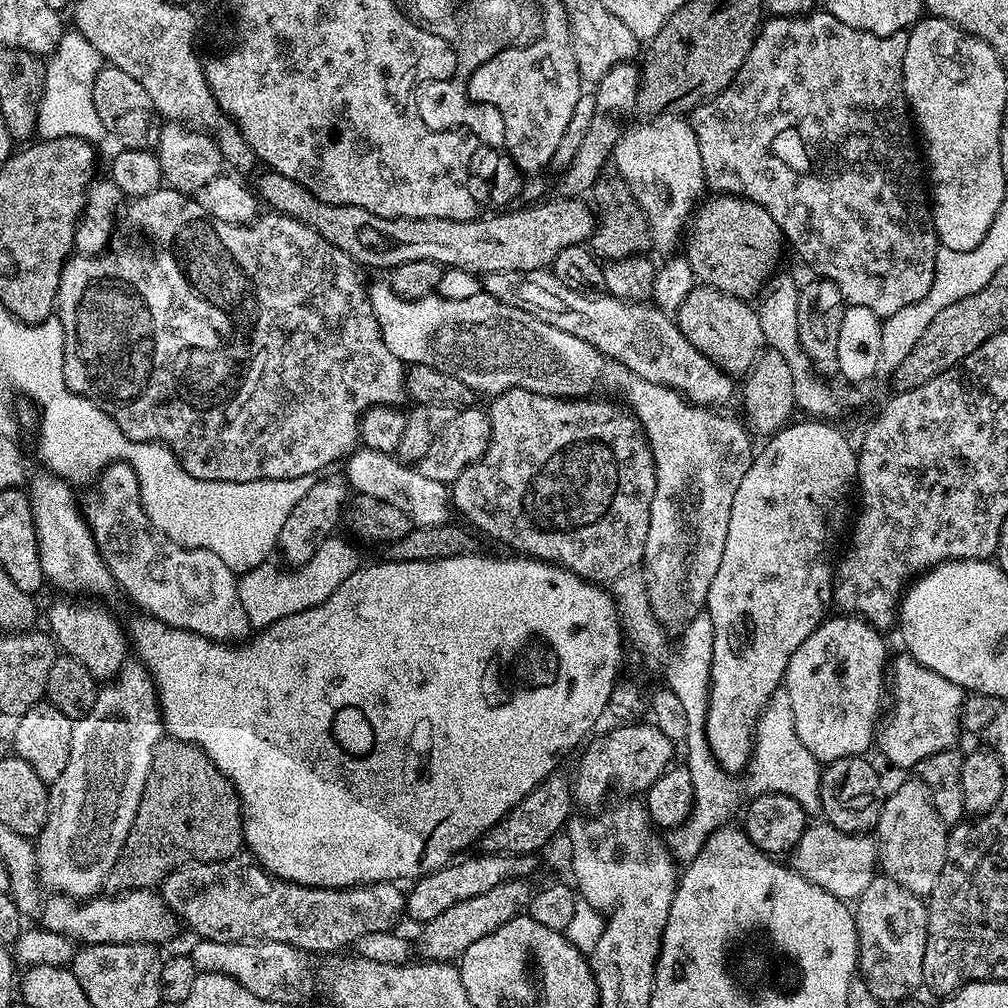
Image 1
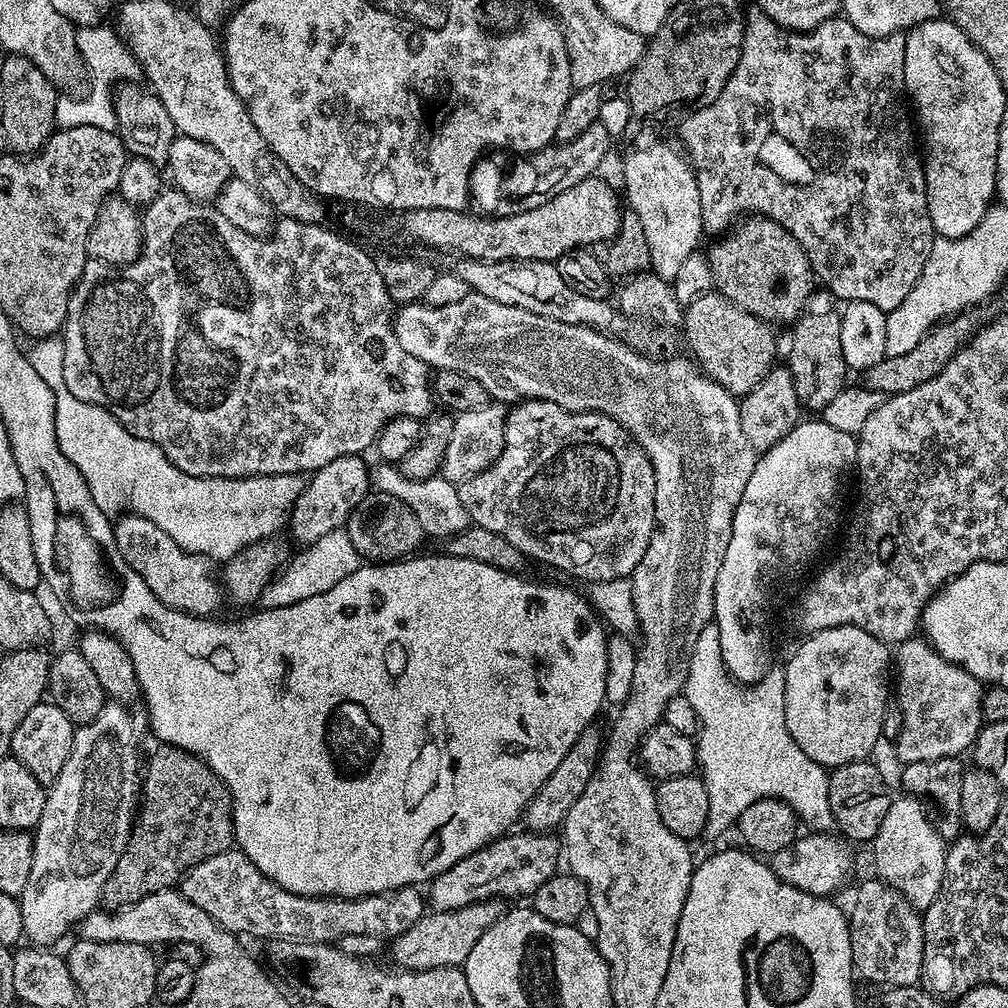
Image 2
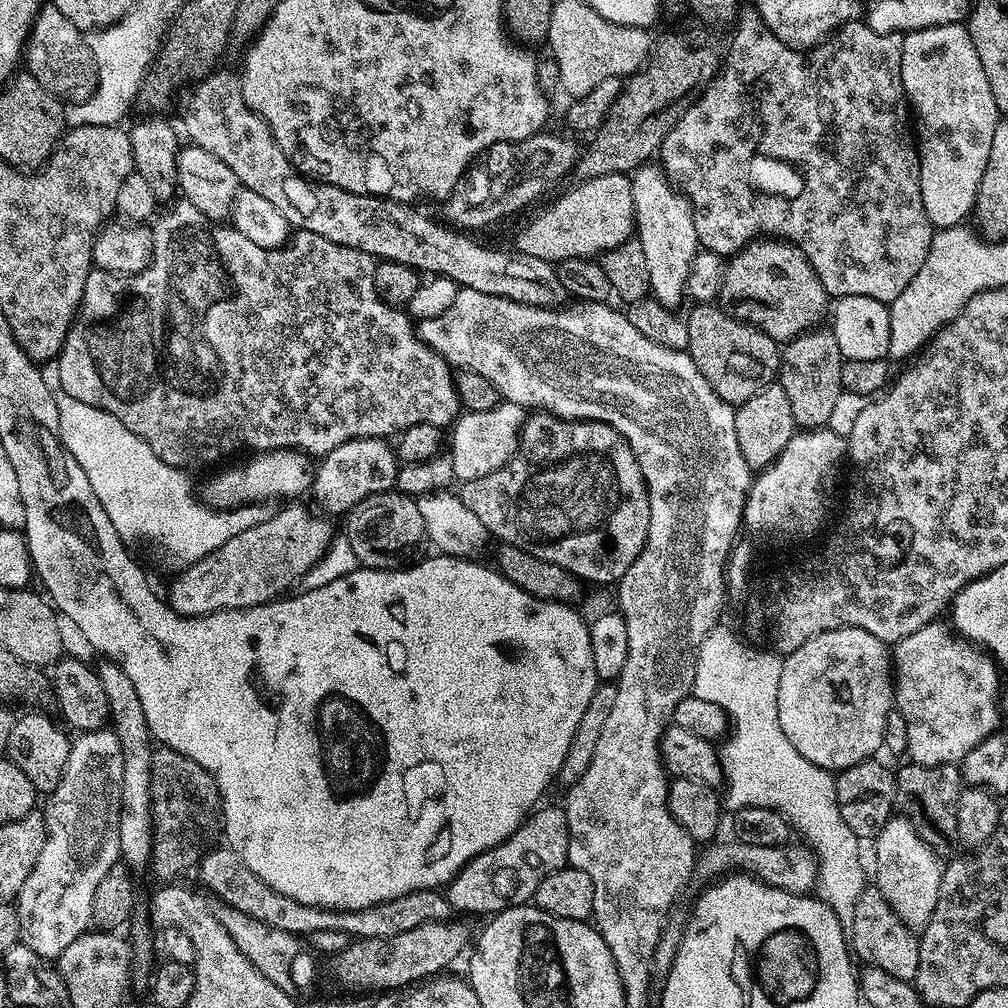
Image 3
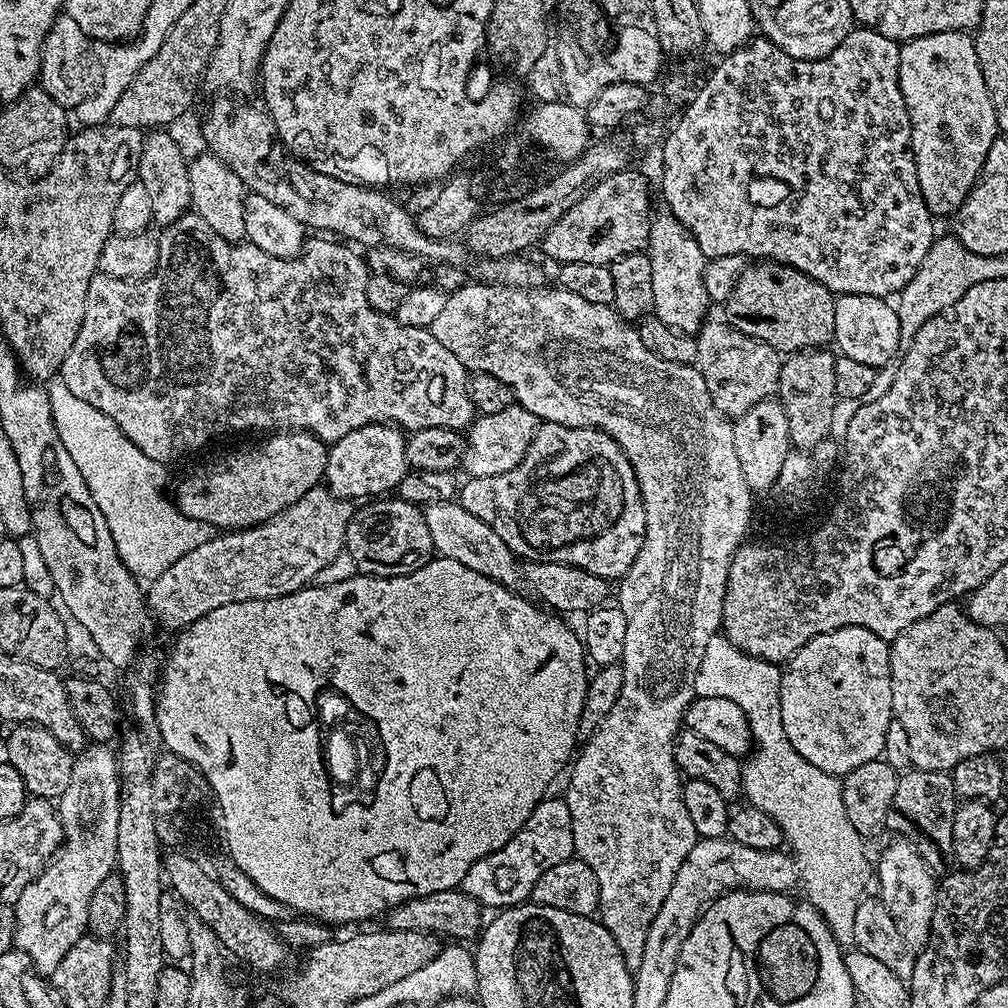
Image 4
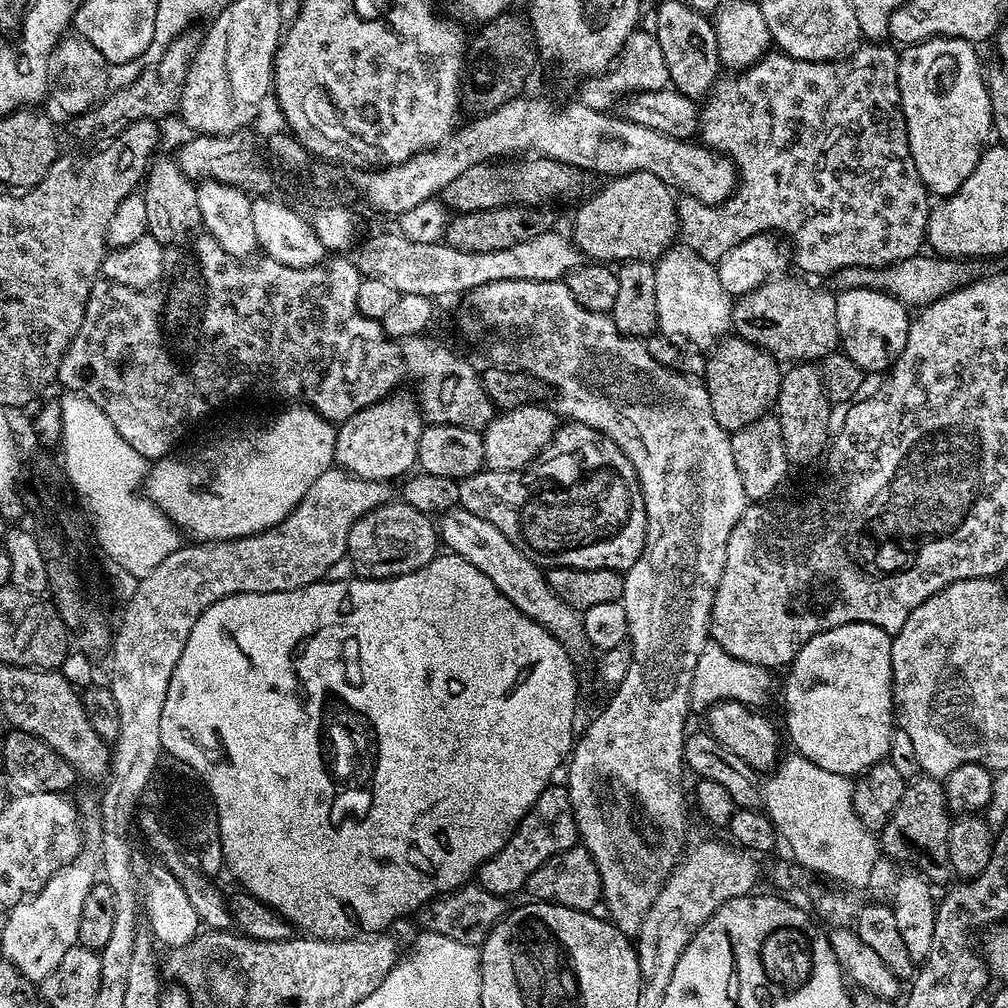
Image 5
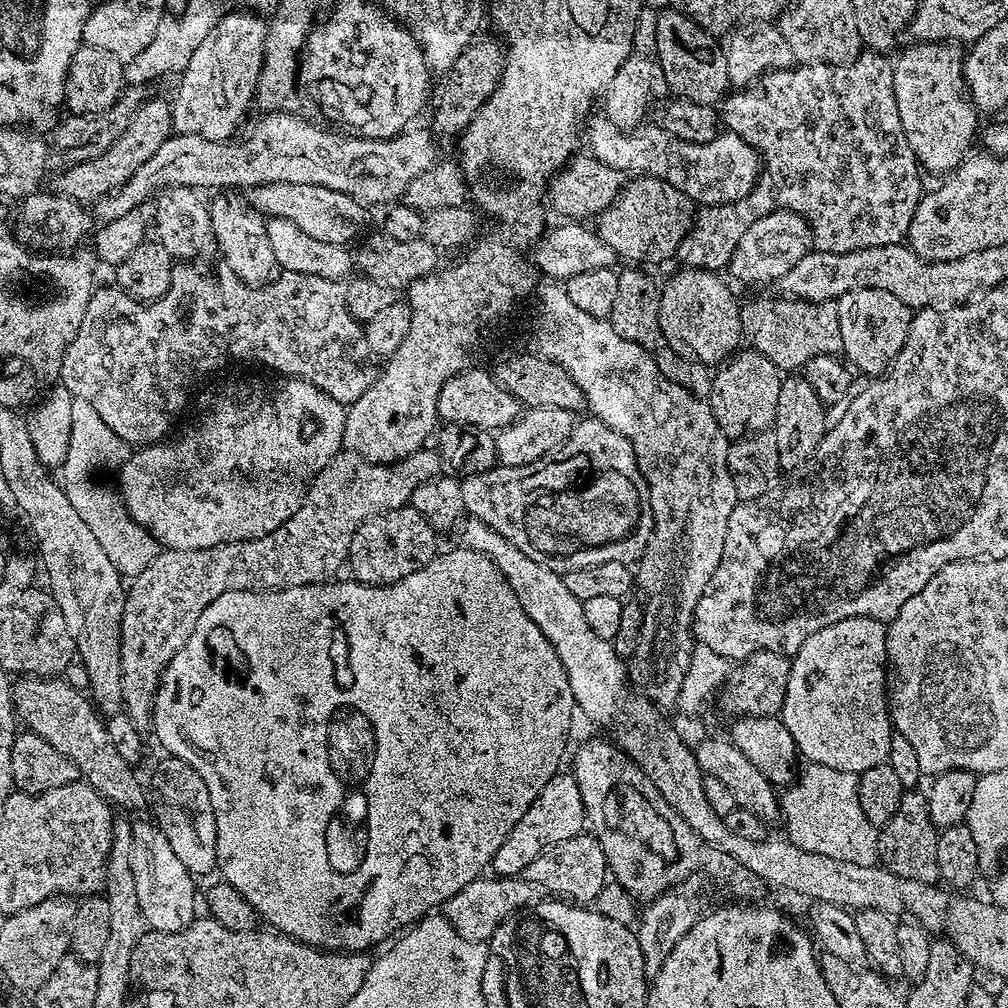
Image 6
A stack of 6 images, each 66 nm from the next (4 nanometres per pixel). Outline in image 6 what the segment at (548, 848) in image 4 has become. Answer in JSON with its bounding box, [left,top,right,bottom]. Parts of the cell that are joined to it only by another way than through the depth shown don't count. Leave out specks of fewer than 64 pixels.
[490,774,585,878]

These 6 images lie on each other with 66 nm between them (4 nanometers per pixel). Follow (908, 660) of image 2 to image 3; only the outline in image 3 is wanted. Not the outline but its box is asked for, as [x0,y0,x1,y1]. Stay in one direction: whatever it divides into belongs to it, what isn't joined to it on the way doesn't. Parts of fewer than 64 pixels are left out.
[894,622,1001,766]

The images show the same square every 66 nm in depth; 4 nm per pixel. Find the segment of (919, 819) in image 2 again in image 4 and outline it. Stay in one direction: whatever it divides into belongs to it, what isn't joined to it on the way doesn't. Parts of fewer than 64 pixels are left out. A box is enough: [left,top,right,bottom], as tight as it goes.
[878,838,937,950]

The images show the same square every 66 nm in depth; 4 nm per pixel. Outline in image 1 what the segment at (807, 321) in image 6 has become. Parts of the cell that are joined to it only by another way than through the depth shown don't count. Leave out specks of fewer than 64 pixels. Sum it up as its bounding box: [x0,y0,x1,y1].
[686,194,786,301]

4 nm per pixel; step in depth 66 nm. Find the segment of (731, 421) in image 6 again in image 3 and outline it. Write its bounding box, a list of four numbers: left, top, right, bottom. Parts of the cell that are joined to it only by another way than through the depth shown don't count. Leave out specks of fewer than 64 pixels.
[686,303,781,406]

